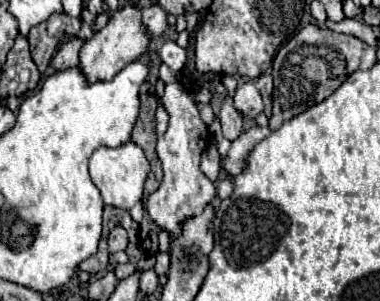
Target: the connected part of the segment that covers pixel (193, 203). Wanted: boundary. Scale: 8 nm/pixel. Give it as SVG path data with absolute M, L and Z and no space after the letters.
M172 83L164 87L162 105L170 115L168 131L158 139L156 147L156 153L164 167L164 179L160 187L150 193L146 211L156 225L170 233L170 239L174 241L174 237L182 233L182 221L186 217L200 215L202 209L214 199L216 189L214 183L200 171L200 155L204 145L208 143L208 127L202 123L192 95L180 83Z

